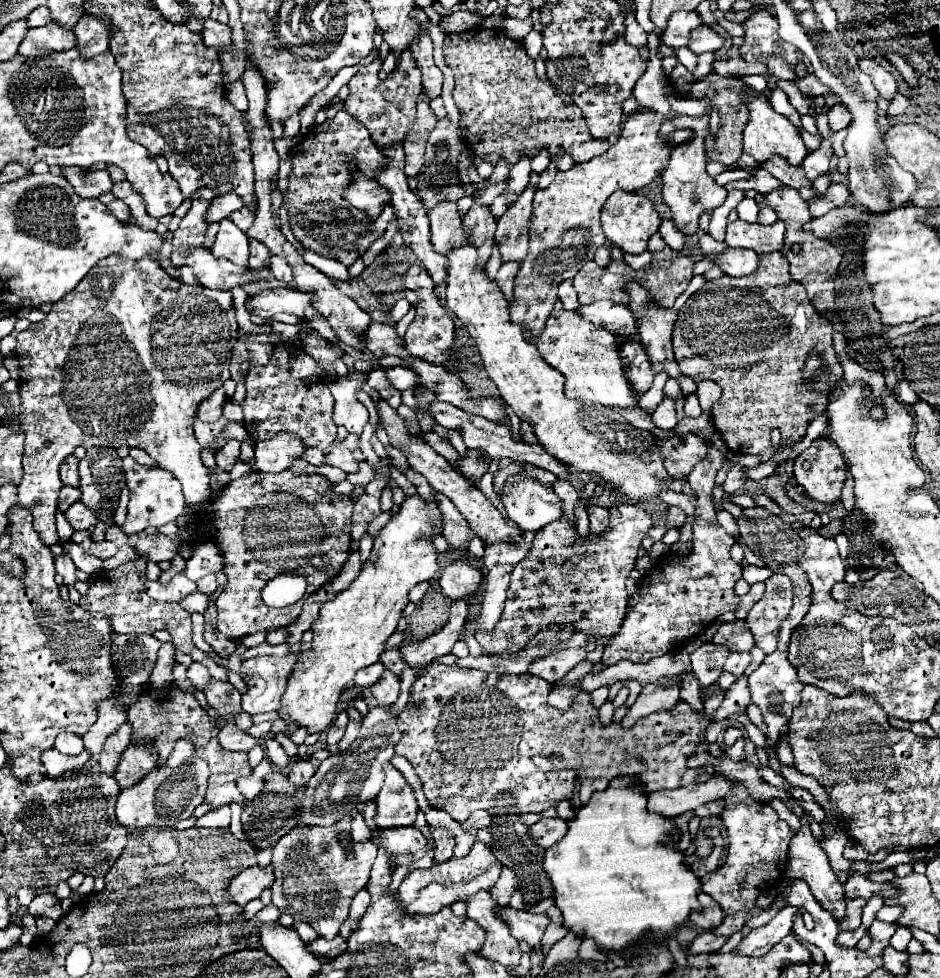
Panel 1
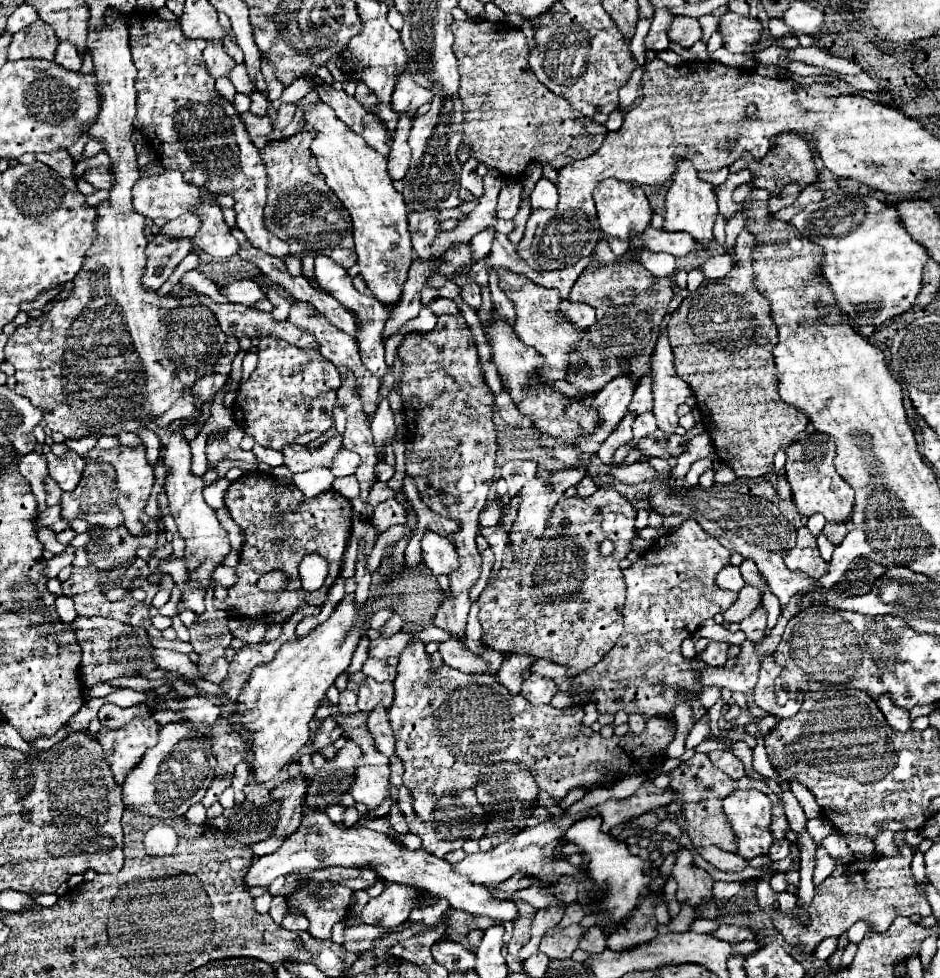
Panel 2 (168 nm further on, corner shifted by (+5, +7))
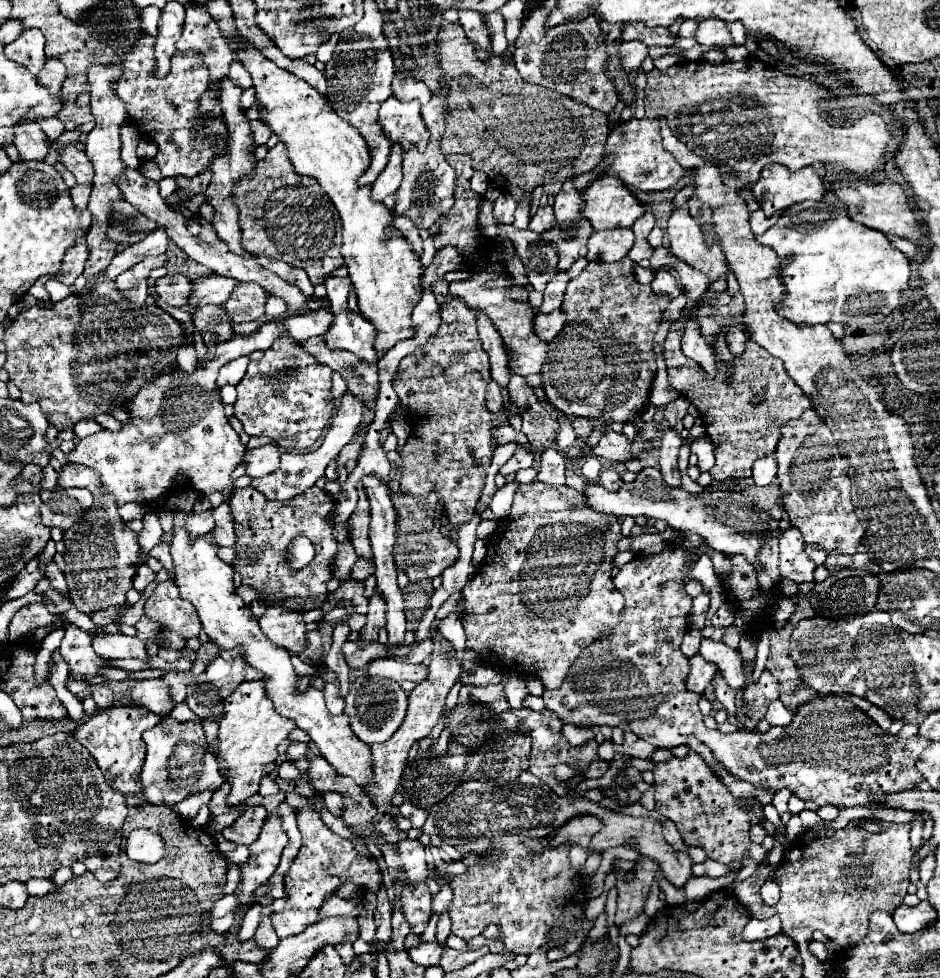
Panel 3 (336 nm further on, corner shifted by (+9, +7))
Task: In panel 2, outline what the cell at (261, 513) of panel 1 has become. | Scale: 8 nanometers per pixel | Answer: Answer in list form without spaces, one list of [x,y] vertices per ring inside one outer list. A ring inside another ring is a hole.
[[[253,471],[231,483],[225,493],[225,507],[245,535],[239,563],[235,565],[237,583],[229,587],[229,593],[225,597],[227,611],[267,625],[287,621],[301,603],[297,601],[295,591],[301,593],[299,599],[305,597],[305,591],[301,589],[299,563],[303,555],[313,551],[321,553],[329,561],[329,575],[323,587],[313,593],[313,601],[309,601],[311,605],[323,605],[329,587],[341,573],[343,551],[351,535],[351,501],[335,491],[327,491],[313,499],[307,499],[295,485],[285,485],[267,473]],[[273,569],[285,571],[291,585],[283,593],[261,593],[257,589],[257,579]]]

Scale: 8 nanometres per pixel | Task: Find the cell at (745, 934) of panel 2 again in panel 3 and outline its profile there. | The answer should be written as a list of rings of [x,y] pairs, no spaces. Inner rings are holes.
[[[777,915],[759,921],[759,919],[751,919],[745,929],[743,929],[743,937],[745,941],[761,941],[761,939],[769,939],[773,935],[781,933],[781,919]]]

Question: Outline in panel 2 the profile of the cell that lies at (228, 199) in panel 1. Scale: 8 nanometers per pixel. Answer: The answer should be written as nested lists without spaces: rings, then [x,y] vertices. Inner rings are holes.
[[[185,211],[181,217],[167,221],[161,227],[161,233],[171,235],[171,237],[193,237],[201,227],[201,219],[197,217],[195,211]]]

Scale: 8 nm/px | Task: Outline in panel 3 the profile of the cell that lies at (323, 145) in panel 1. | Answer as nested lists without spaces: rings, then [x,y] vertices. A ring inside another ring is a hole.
[[[277,143],[263,161],[259,161],[249,179],[243,179],[241,193],[235,199],[239,209],[241,245],[251,255],[281,259],[287,265],[307,271],[313,285],[343,265],[341,261],[341,219],[317,179],[293,173],[285,145]]]

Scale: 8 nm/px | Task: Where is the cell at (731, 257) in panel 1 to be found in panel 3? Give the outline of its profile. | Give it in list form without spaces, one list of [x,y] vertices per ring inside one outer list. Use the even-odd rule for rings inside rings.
[[[609,229],[609,231],[593,231],[587,247],[587,261],[605,261],[615,263],[623,259],[631,245],[635,241],[635,235],[631,229]]]

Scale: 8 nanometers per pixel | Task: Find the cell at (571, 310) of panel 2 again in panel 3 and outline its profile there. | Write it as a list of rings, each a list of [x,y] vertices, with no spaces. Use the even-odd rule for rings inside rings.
[[[561,309],[547,313],[547,315],[541,311],[535,311],[533,329],[541,341],[547,341],[547,343],[553,341],[553,337],[557,337],[557,333],[563,329],[563,325],[565,325],[565,313]]]

